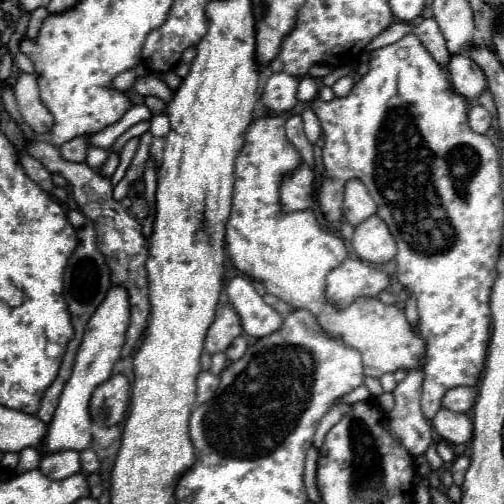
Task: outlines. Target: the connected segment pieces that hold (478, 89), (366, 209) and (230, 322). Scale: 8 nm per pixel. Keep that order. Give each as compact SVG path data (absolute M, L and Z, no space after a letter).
M467 54L451 56L447 70L453 88L469 102L475 102L481 96L481 92L487 88L487 78L483 70Z
M347 180L345 184L345 200L343 214L353 226L359 226L365 218L377 212L377 204L373 202L367 186L361 180Z
M219 304L217 306L217 314L215 314L215 320L207 332L207 338L205 338L205 350L209 354L215 354L215 352L225 352L227 346L243 332L241 328L241 322L239 322L239 316L237 312L227 306L227 304Z

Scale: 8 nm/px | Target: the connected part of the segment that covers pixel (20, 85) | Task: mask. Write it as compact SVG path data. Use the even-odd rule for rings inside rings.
M21 72L15 86L13 86L15 98L17 98L17 106L19 112L23 116L23 120L37 132L37 134L47 134L53 126L53 116L51 112L43 106L41 98L39 98L39 86L37 86L37 78L33 74L25 74Z

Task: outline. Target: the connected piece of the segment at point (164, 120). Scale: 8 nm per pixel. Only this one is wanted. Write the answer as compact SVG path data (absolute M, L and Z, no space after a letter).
M165 114L153 116L151 118L151 132L153 132L153 136L167 136L167 132L169 132L169 118Z

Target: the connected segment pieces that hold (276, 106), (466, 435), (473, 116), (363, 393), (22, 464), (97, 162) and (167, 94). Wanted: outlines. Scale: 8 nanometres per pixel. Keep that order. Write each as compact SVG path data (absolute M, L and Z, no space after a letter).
M285 72L273 74L263 88L261 102L277 114L291 112L297 104L297 84L299 80L295 76L289 76Z
M441 408L431 420L433 430L449 444L465 444L473 434L473 422L467 414L457 414Z
M475 104L471 110L469 110L469 126L471 130L479 132L479 134L485 134L491 126L491 114L481 106L481 104Z
M359 386L359 388L355 388L353 392L349 392L347 396L343 396L343 398L341 398L341 402L355 404L355 402L365 402L365 400L369 400L369 398L371 398L371 394L369 394L367 386Z
M25 448L23 452L19 452L19 466L17 466L17 472L27 472L27 470L33 470L39 466L39 460L41 460L41 454L33 448Z
M91 146L91 148L89 148L89 152L87 152L87 166L89 166L89 168L93 168L93 170L99 170L99 168L103 166L103 162L107 160L107 154L109 154L107 150Z
M147 74L147 76L139 78L133 86L133 92L141 94L141 96L157 96L165 104L173 98L173 90L165 84L165 80L159 74Z

